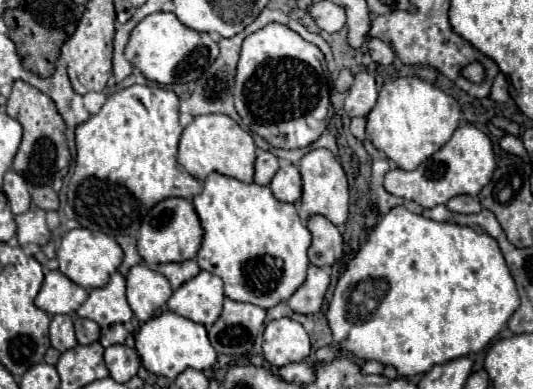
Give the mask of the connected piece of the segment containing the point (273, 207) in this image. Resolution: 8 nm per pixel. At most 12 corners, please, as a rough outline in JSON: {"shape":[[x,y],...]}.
{"shape":[[209,174],[197,264],[271,308],[307,278],[311,232],[269,186]]}

